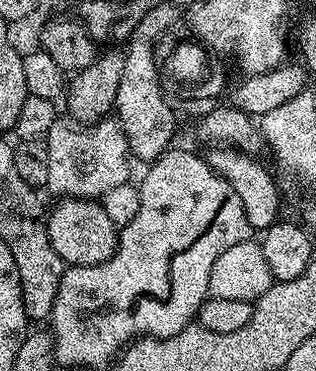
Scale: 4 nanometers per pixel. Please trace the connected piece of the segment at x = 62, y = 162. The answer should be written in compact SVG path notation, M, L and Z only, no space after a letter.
M58 119L50 127L46 144L50 155L46 189L53 193L53 198L103 199L110 187L129 184L128 172L133 162L130 160L126 135L120 129L120 122L115 119L105 119L94 125Z

